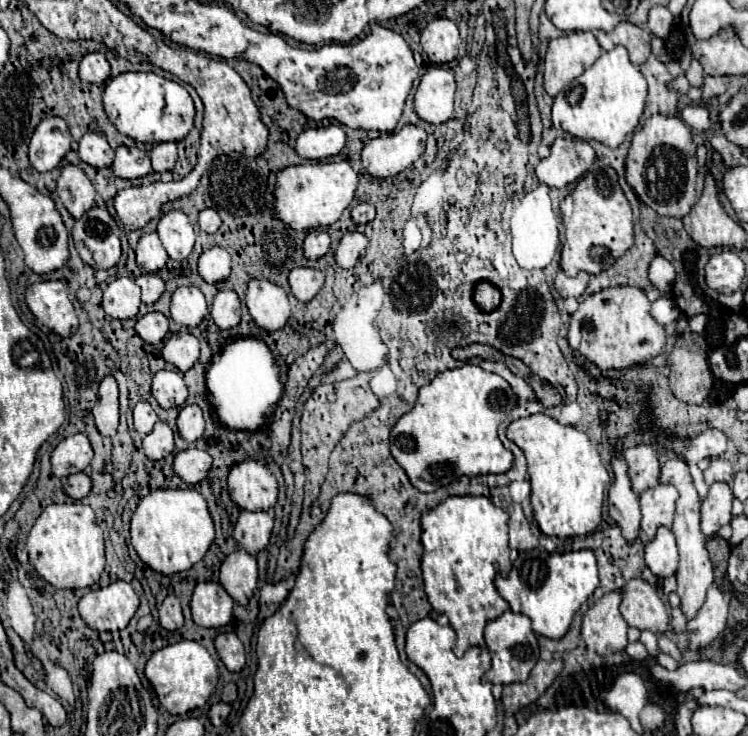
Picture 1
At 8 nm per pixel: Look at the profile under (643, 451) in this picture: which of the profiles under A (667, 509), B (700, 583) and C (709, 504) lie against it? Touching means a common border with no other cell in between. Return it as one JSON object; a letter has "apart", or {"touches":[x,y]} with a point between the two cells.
{"A":{"touches":[650,487]},"B":{"touches":[659,473]},"C":"apart"}

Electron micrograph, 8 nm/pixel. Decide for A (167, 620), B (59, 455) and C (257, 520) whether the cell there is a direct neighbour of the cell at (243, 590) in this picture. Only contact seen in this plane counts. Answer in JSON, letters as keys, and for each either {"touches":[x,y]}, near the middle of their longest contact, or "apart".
{"A":"apart","B":"apart","C":{"touches":[246,550]}}

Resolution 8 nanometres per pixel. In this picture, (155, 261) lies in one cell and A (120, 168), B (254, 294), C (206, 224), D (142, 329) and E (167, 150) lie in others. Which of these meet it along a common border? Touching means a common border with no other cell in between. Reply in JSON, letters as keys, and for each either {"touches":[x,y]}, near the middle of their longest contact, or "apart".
{"A":"apart","B":"apart","C":"apart","D":"apart","E":"apart"}

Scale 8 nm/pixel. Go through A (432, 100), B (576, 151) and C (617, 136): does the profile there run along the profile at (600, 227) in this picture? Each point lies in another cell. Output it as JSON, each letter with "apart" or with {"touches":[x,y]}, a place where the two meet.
{"A":"apart","B":{"touches":[585,173]},"C":"apart"}

